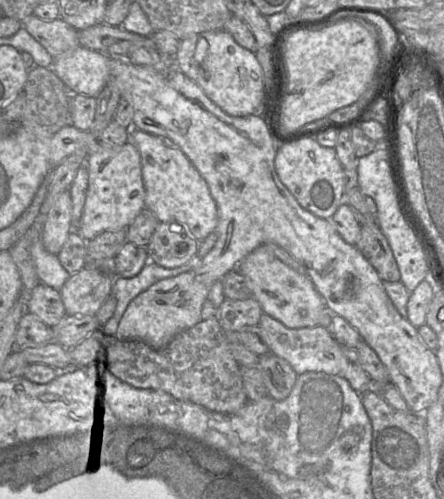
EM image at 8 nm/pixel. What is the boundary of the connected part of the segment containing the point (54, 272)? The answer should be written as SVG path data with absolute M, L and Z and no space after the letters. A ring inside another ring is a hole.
M41 233L35 241L32 242L30 253L34 260L37 275L41 283L60 290L70 274L61 265L57 255L48 252L41 240Z

